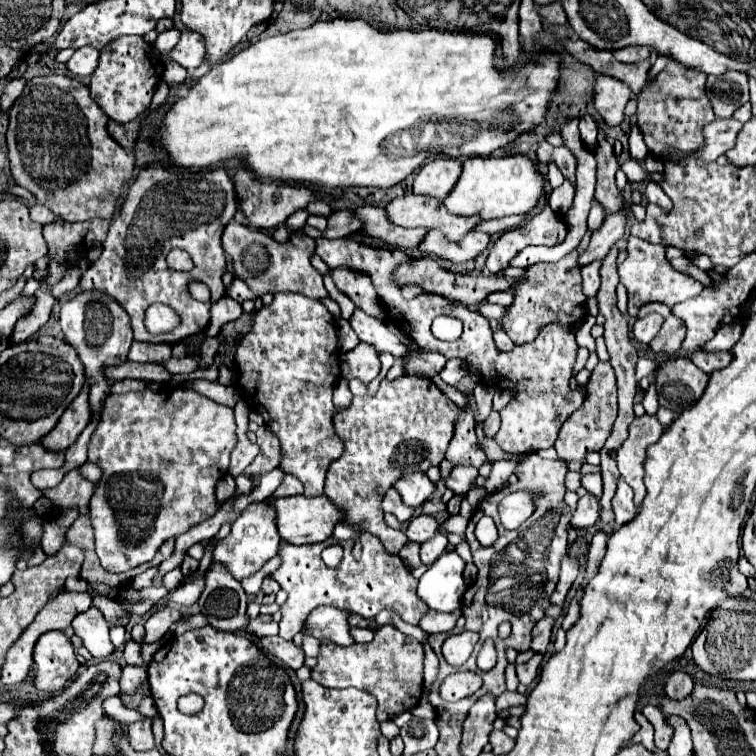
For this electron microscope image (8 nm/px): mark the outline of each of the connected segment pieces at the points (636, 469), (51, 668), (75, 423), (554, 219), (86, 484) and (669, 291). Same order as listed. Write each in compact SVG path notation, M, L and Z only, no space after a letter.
M642 415L636 417L630 425L630 435L624 441L624 445L618 449L618 469L624 481L628 481L628 485L634 489L634 505L640 507L644 495L646 495L646 487L644 487L644 451L648 445L656 443L656 439L660 439L664 427L658 423L656 417L652 415Z
M48 631L36 641L34 683L40 691L60 691L76 675L78 667L76 651L62 631Z
M88 387L70 403L68 411L60 417L60 423L42 439L42 447L46 451L66 451L72 443L76 443L78 435L88 425Z
M546 203L540 213L532 215L524 225L504 231L500 237L494 239L490 247L490 255L486 259L486 267L490 273L498 273L504 267L508 267L508 261L522 251L528 245L558 245L560 243L560 231L562 231L562 241L568 233L568 227L564 219L560 221L560 215L550 209Z
M76 469L68 471L56 487L44 491L44 497L52 501L52 507L76 509L80 515L88 515L88 503L92 495L94 483L84 479Z
M640 237L628 239L626 259L622 265L618 265L618 275L620 275L620 283L628 291L628 315L632 315L632 317L636 317L640 305L644 305L648 301L658 301L668 307L674 307L676 303L682 303L686 299L700 295L700 291L704 289L704 285L700 281L676 271L668 263L664 245L654 245L654 243L640 239Z

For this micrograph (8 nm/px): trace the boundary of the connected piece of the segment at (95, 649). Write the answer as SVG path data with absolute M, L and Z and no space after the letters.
M90 607L88 611L76 615L72 627L92 657L106 659L114 651L114 645L108 639L108 623L96 607Z

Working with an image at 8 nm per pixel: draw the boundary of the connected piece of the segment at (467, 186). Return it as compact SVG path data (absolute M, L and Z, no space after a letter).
M510 155L510 157L470 157L464 161L462 173L454 185L454 189L442 199L444 207L448 209L448 213L452 215L460 215L460 217L474 217L478 215L480 219L496 219L496 217L508 217L508 215L524 215L528 213L540 199L542 195L542 185L544 185L544 177L534 169L532 161L526 159L524 155Z

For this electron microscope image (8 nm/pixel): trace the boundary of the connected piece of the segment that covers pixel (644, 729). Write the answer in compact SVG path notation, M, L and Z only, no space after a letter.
M638 711L636 715L634 715L634 719L638 721L638 725L640 725L640 731L632 737L632 741L628 743L628 745L634 745L634 743L642 743L644 747L648 747L650 751L656 751L656 745L654 745L654 727L650 725L650 721Z

